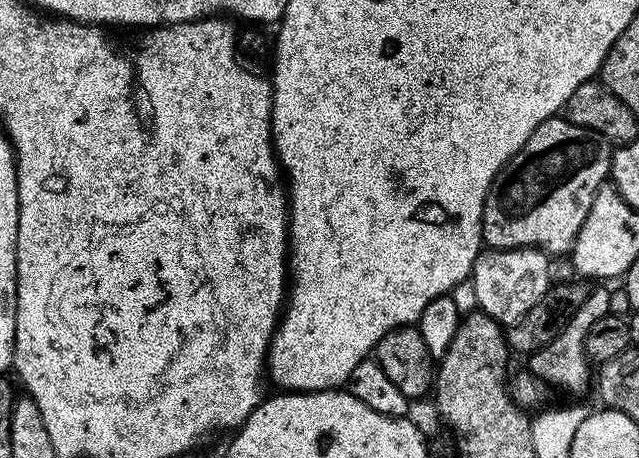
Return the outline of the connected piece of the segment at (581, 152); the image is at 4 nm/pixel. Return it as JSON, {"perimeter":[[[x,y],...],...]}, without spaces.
{"perimeter":[[[566,117],[547,119],[525,141],[523,148],[495,176],[491,192],[483,202],[483,243],[491,249],[511,251],[515,247],[534,247],[547,252],[548,256],[566,256],[575,244],[585,217],[593,205],[597,189],[608,182],[611,174],[611,153],[613,147],[602,135],[573,125]]]}

